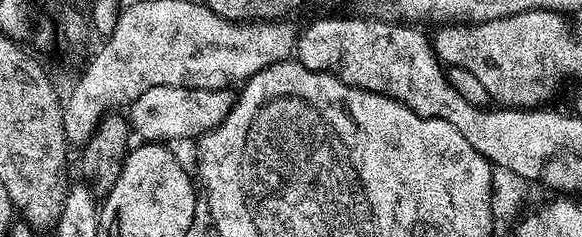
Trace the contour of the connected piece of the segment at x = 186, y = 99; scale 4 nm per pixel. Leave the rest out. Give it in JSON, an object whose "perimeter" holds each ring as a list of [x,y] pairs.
{"perimeter":[[[155,86],[146,90],[128,107],[131,133],[142,142],[174,142],[190,140],[211,132],[232,110],[235,93],[229,87],[222,89],[194,89],[184,86]]]}

